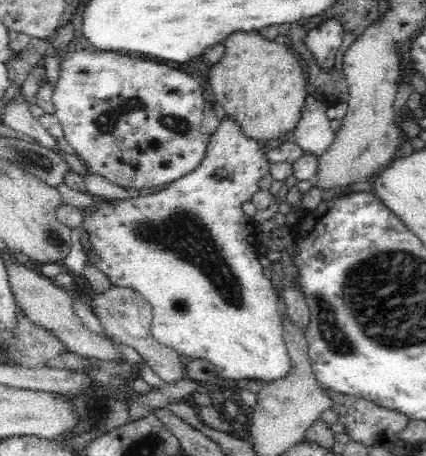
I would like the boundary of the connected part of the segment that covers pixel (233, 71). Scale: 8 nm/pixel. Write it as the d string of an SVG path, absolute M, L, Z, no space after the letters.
M237 30L221 43L224 48L223 56L214 62L209 70L209 84L216 102L223 98L223 102L227 100L227 104L235 106L235 110L243 110L243 116L239 116L237 124L241 125L241 129L253 140L268 142L270 139L284 136L289 132L291 132L289 134L291 138L301 118L300 109L305 104L306 90L303 86L301 67L297 59L293 57L293 53L281 43L277 43L275 39L266 39L259 31Z

